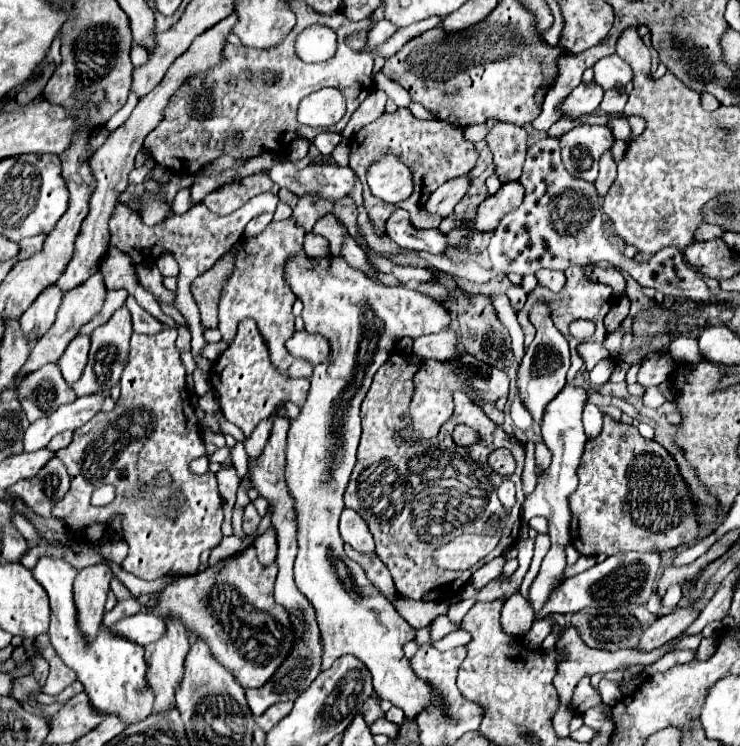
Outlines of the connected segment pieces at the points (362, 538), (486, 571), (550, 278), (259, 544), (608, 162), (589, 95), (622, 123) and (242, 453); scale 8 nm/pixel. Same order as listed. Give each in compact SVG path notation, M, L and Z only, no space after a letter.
M346 507L339 520L339 532L342 536L344 536L344 529L348 529L345 539L352 548L360 552L374 552L374 540L368 530L368 524L364 524L361 516L354 514L354 510Z
M499 556L483 565L477 571L475 571L470 579L472 585L476 585L476 588L483 588L490 580L499 576L502 572L505 559L503 556Z
M540 270L536 272L538 284L552 290L552 292L560 292L566 284L566 276L562 272L554 272L554 270Z
M268 528L260 538L256 538L254 546L256 546L256 552L258 552L258 562L262 566L274 564L274 558L276 558L276 536L274 536L272 528Z
M606 152L606 154L600 158L600 172L598 172L598 178L596 178L596 182L594 182L594 186L596 186L596 190L598 190L600 196L604 196L604 194L610 190L614 178L616 178L616 164L614 164L614 160L612 160L612 154Z
M590 82L590 84L580 84L578 88L574 88L558 106L558 112L560 112L560 118L568 118L568 120L576 120L580 116L586 116L586 114L592 114L600 100L604 96L604 90L596 84L596 82Z
M614 118L614 120L610 120L608 122L608 126L612 128L612 132L614 132L614 136L618 138L618 140L628 140L628 132L630 132L630 126L628 126L628 122L626 122L626 118Z
M236 440L236 446L232 448L232 462L238 470L238 478L242 480L244 474L246 474L246 450L244 450L244 442L242 440Z

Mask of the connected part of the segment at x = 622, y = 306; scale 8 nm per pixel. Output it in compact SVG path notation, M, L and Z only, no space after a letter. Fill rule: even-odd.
M626 296L613 304L608 316L604 318L604 326L608 332L613 332L620 326L626 316L628 316L628 308L630 308L630 300Z

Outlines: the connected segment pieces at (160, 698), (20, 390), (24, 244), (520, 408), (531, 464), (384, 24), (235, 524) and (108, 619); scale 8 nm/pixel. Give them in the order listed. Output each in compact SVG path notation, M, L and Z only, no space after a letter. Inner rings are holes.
M166 620L166 626L168 626L168 630L166 630L164 638L160 638L156 644L146 646L146 662L148 662L146 680L148 680L148 688L152 688L152 692L154 692L152 714L166 712L176 706L176 692L178 692L182 676L184 676L184 658L190 650L188 634L184 632L184 628L180 628L180 624L172 624L172 620Z
M54 362L20 378L16 394L30 422L52 414L60 404L76 400L74 390L64 382L62 372Z
M36 234L36 236L32 236L32 238L22 240L22 242L20 242L20 256L18 256L18 260L28 258L28 256L34 256L36 252L40 252L40 248L42 248L42 244L44 244L44 238L46 238L46 234Z
M518 395L510 405L510 415L514 424L522 430L527 430L534 423L531 414L522 404Z
M528 441L526 443L526 457L524 470L522 473L522 489L525 496L529 496L535 489L537 478L535 474L536 464L534 458L535 442Z
M382 18L382 20L372 28L372 32L368 34L368 44L370 44L370 46L380 44L380 42L388 40L396 30L398 30L398 26L396 26L396 24L392 24L390 20Z
M234 507L232 514L232 527L234 530L234 534L242 538L242 540L246 540L248 536L246 536L246 534L242 529L242 517L243 517L243 508Z
M111 580L110 588L112 588L112 592L116 594L116 606L110 610L110 612L106 612L104 614L104 624L108 624L108 626L112 626L112 624L116 624L116 622L120 622L122 618L126 618L126 616L132 616L132 614L138 614L140 610L142 610L142 606L140 606L140 602L128 592L128 588L120 582L120 580Z

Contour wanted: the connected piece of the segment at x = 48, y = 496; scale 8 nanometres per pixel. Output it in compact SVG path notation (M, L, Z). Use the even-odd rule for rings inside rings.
M52 458L38 476L32 480L20 480L12 488L10 494L22 498L22 502L38 516L52 518L52 506L64 498L70 488L70 476L60 464L58 458Z

